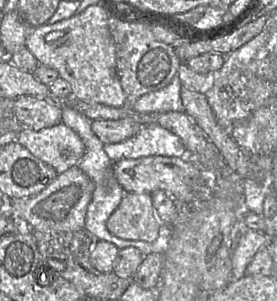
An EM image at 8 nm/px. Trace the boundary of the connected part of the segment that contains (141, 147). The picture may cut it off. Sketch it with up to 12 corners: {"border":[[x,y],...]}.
{"border":[[158,124],[104,144],[112,162],[147,156],[187,158],[180,138]]}

